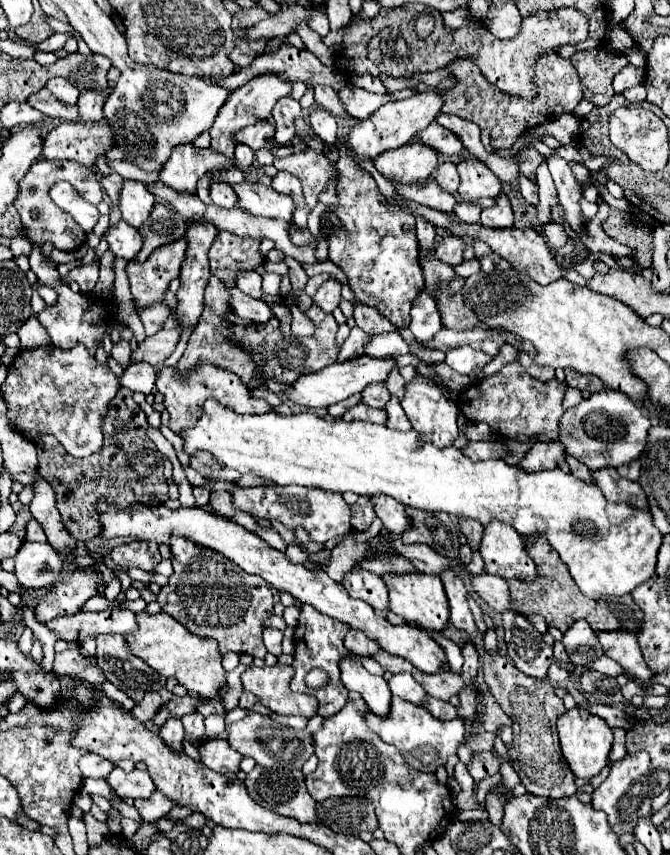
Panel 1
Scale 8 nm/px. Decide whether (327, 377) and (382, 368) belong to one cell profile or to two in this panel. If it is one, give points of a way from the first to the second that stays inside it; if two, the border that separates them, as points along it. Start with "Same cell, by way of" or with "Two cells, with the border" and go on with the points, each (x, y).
Same cell, by way of (354, 371)

